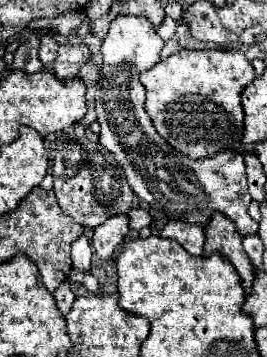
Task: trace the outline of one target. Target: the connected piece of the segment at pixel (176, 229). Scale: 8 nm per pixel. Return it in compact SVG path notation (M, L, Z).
M170 220L164 226L162 236L170 238L170 240L176 240L178 244L182 244L194 256L202 254L204 228L198 226L198 224L190 224L190 222L184 222L184 220Z

